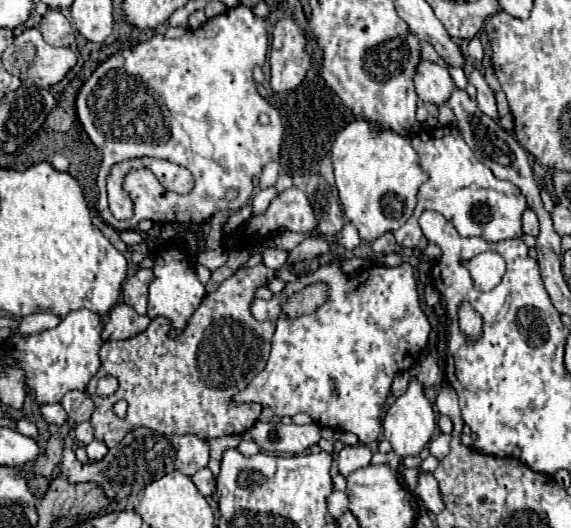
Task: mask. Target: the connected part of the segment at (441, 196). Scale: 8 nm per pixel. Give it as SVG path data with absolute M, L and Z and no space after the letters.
M447 125L439 129L425 129L411 139L411 145L429 179L419 187L419 203L411 219L395 231L397 245L413 249L427 247L429 241L419 227L419 215L425 209L439 211L463 237L481 237L489 243L523 237L521 217L529 209L525 195L511 181L497 179L487 165L475 159L475 153L467 147L457 127Z

